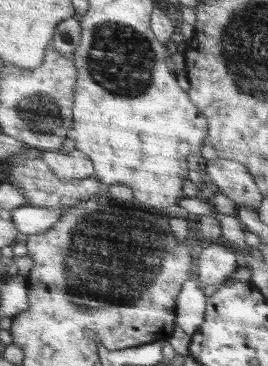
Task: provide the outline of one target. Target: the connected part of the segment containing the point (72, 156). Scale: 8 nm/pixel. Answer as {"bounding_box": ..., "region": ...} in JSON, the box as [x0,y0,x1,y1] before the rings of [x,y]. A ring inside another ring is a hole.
{"bounding_box":[41,149,95,180],"region":[[[77,149],[43,150],[41,158],[64,180],[91,177],[95,173],[90,159]]]}

